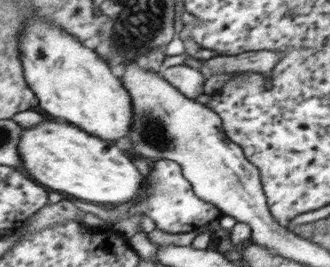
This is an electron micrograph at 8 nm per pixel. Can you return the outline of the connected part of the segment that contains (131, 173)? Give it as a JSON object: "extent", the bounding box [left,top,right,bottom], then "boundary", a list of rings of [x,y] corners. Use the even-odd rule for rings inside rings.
{"extent":[19,120,145,208],"boundary":[[[43,120],[37,127],[24,129],[19,148],[25,171],[65,197],[125,208],[125,202],[133,202],[133,196],[137,200],[145,195],[145,178],[115,142],[92,136],[69,123]]]}

